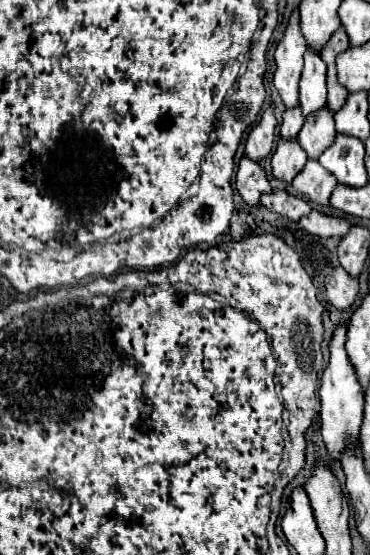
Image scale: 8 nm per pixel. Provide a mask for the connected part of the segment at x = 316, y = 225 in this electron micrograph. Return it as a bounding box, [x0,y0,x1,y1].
[298,211,350,237]

